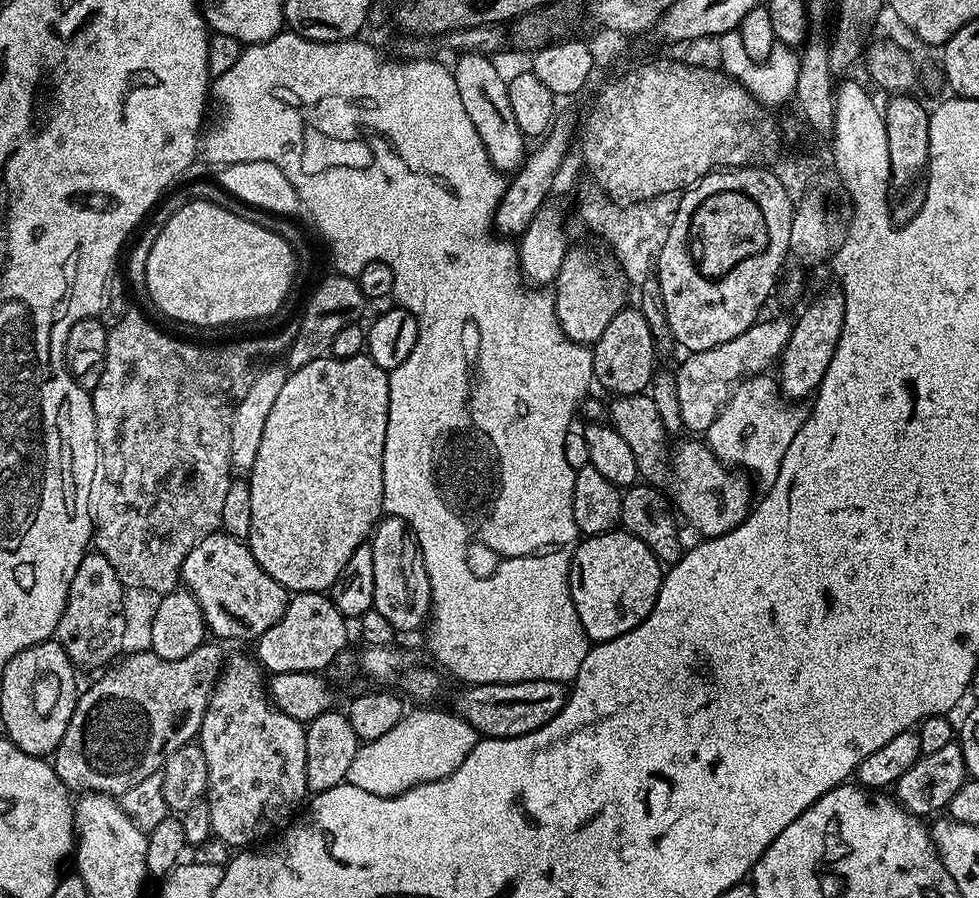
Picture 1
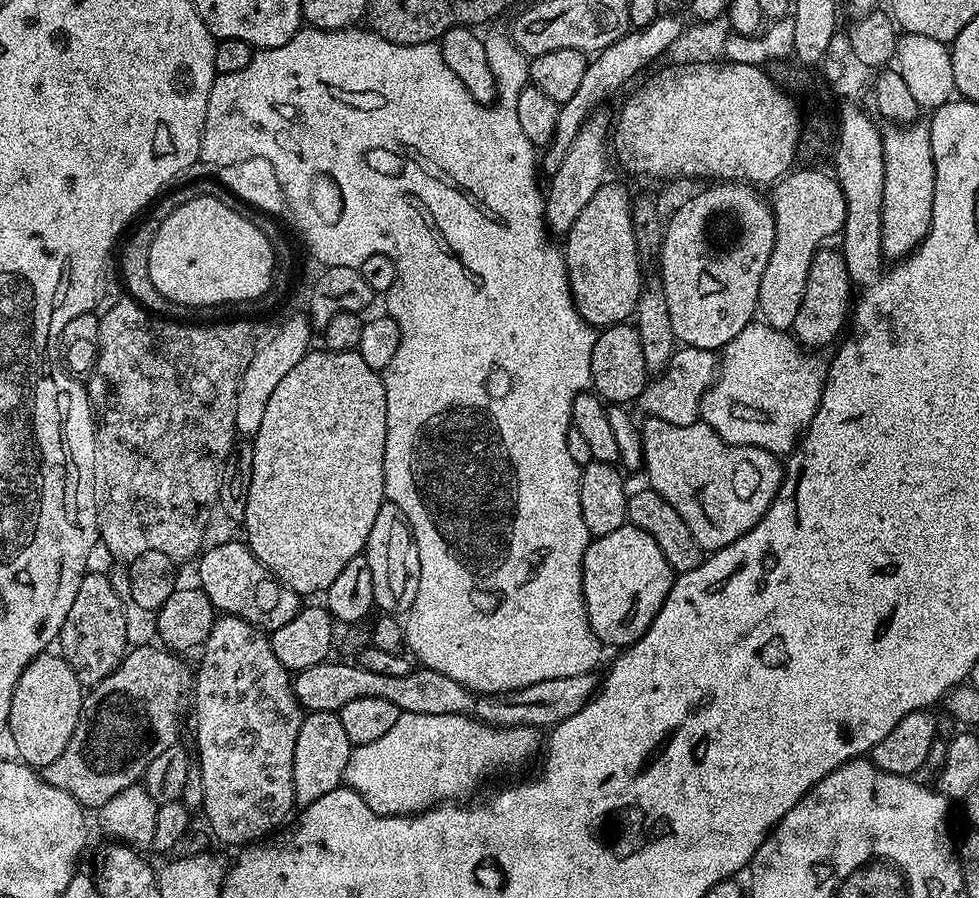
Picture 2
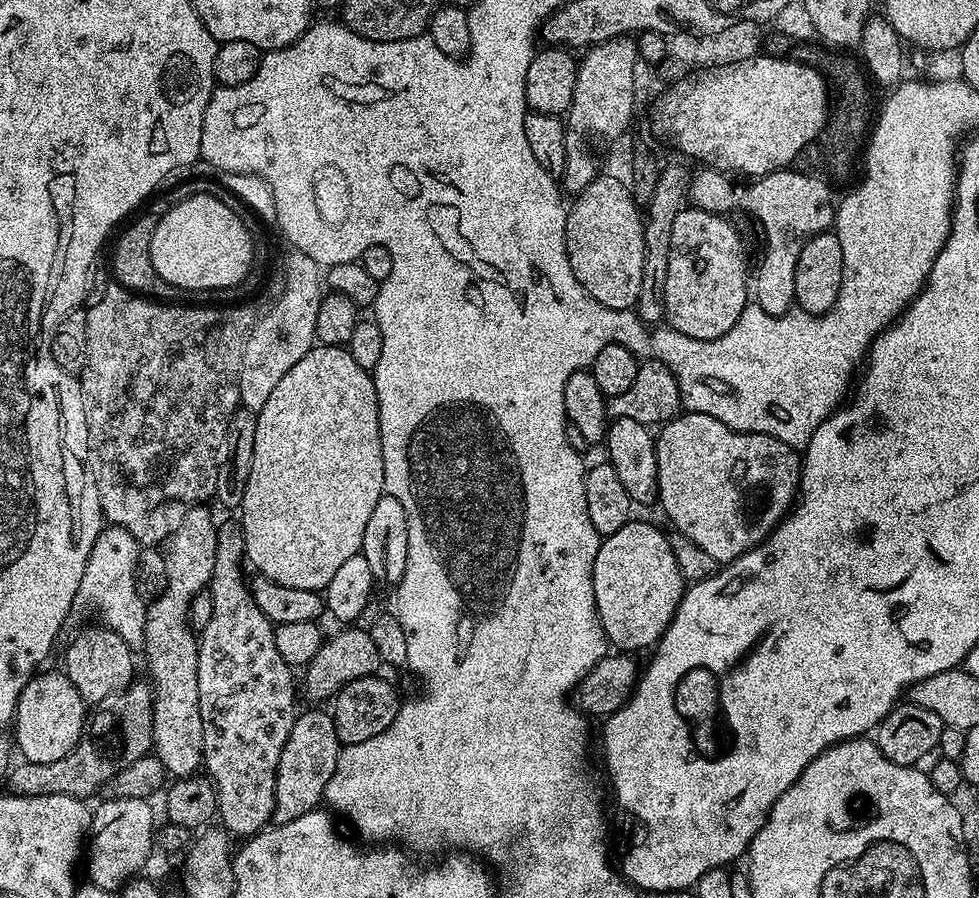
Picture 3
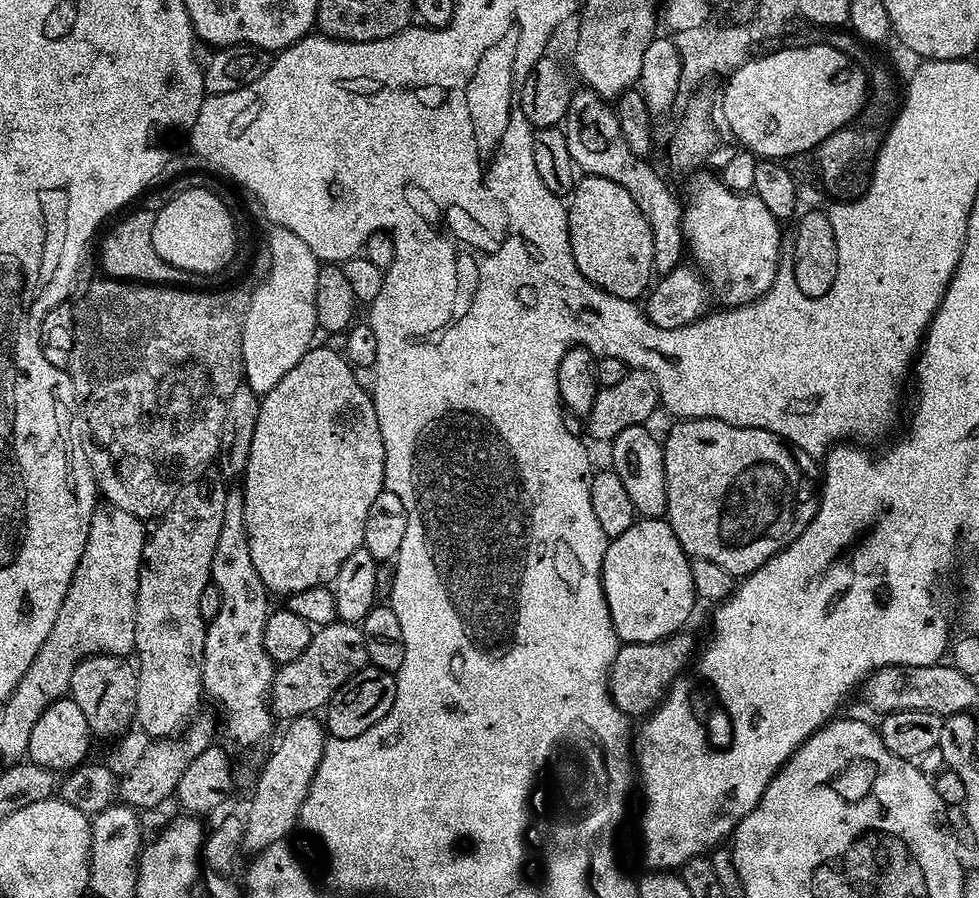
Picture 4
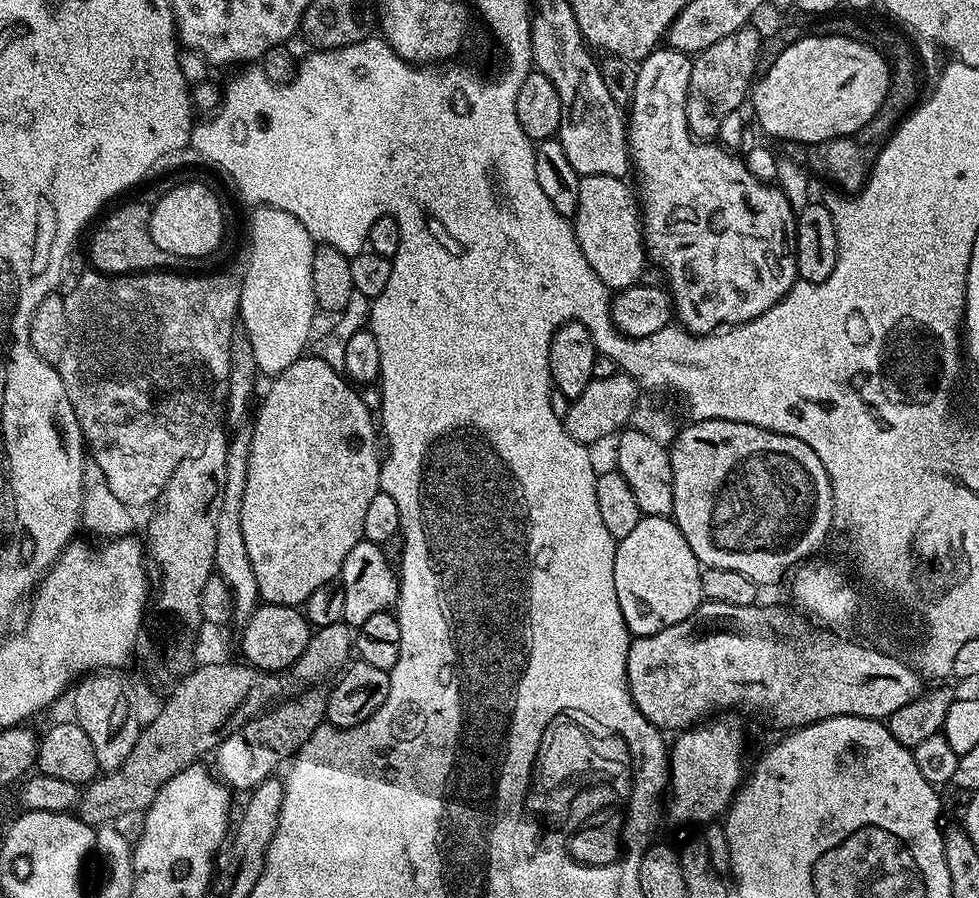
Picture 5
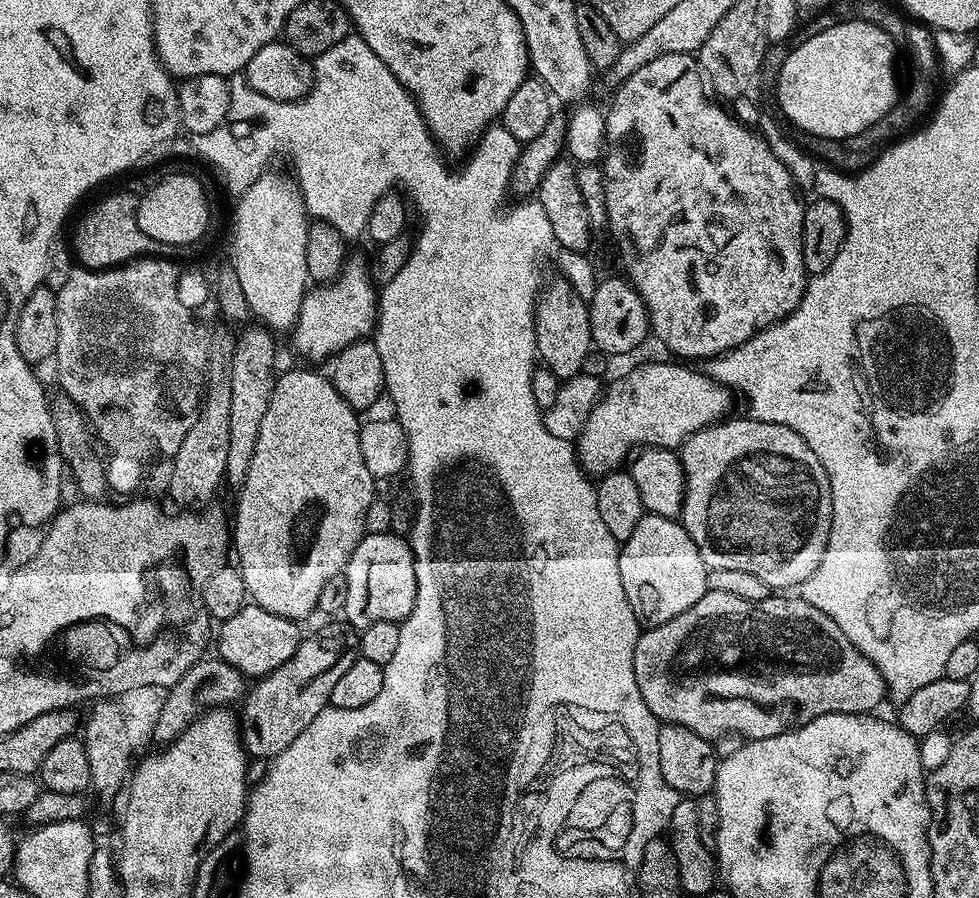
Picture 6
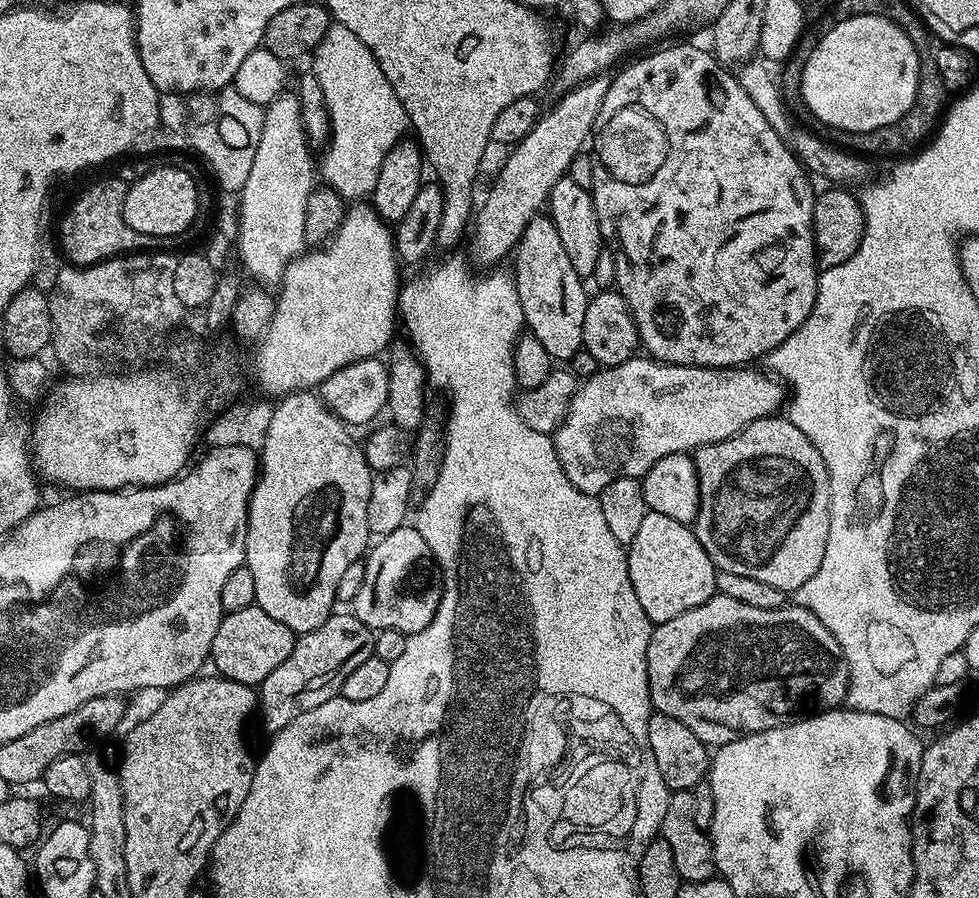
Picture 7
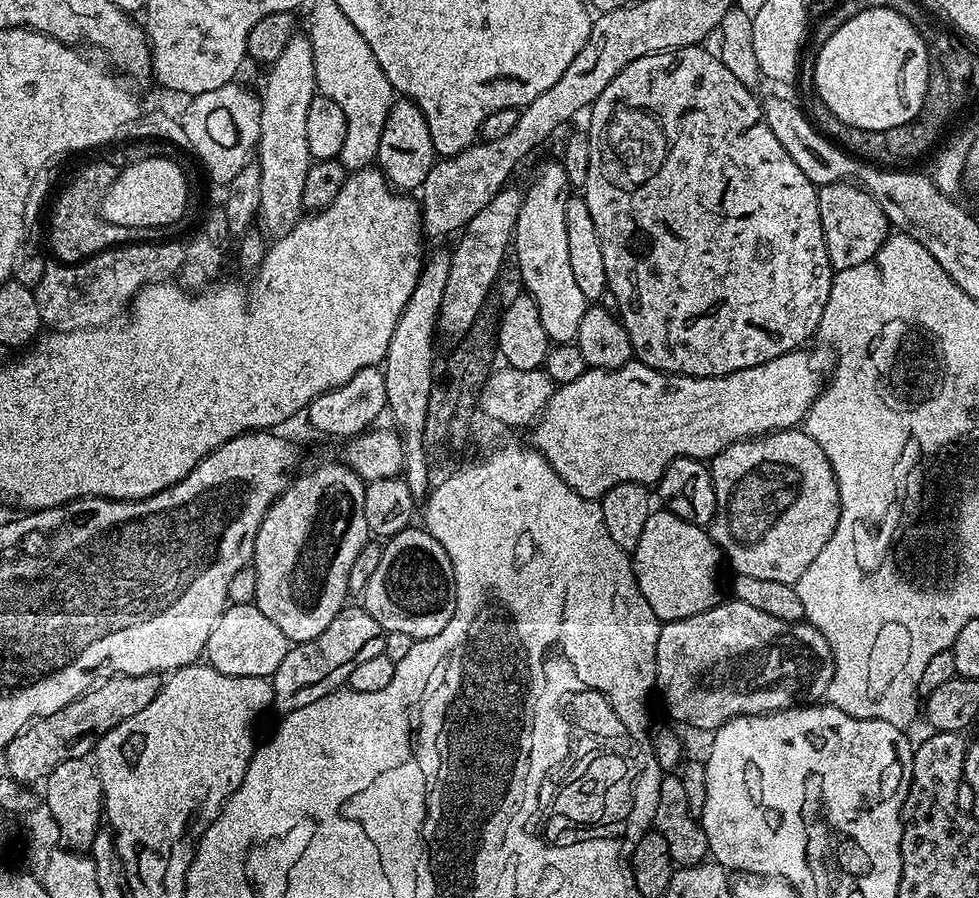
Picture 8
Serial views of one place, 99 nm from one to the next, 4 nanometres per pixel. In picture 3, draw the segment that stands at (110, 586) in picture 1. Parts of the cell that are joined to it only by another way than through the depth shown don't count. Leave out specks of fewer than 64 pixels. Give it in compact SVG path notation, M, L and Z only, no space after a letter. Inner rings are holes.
M92 622L68 644L64 652L64 675L74 682L78 694L82 694L85 705L100 706L117 692L123 692L133 683L136 668L132 665L133 649L126 646L124 639L114 630L104 627L99 622Z

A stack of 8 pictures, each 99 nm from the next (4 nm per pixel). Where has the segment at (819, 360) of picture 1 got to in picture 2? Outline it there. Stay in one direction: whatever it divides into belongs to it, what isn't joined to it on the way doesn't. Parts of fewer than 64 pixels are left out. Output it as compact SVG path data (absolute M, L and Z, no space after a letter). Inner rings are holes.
M821 247L813 255L809 273L806 274L802 302L791 327L795 339L812 350L820 350L823 344L830 343L832 339L835 341L845 331L850 320L850 305L854 300L854 285L846 270L843 251L836 249L835 252L828 247Z

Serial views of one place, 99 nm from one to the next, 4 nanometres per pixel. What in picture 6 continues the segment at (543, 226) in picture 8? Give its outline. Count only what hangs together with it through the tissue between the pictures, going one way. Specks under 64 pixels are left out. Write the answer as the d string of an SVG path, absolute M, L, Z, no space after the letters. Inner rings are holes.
M559 279L543 289L536 302L536 350L539 359L544 359L541 360L543 367L563 382L582 372L582 362L594 345L585 297L577 296L567 279Z

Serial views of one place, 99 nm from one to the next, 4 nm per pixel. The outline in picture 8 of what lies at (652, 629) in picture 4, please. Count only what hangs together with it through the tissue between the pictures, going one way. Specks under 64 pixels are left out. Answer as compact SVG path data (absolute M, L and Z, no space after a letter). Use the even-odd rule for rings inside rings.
M654 510L646 518L642 538L638 538L638 546L635 552L631 553L631 558L638 590L642 590L642 598L650 602L650 610L654 610L654 614L661 622L702 614L717 603L716 571L719 570L720 564L722 565L722 553L711 535L701 525L686 522L667 510Z

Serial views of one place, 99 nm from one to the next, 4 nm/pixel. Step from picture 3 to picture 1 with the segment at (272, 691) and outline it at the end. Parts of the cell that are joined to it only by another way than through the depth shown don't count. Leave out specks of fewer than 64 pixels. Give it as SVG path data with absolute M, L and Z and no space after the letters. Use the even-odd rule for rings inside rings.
M248 656L227 657L198 737L202 754L206 754L211 835L232 850L244 850L271 837L309 795L305 725L276 708L268 694L265 673Z

